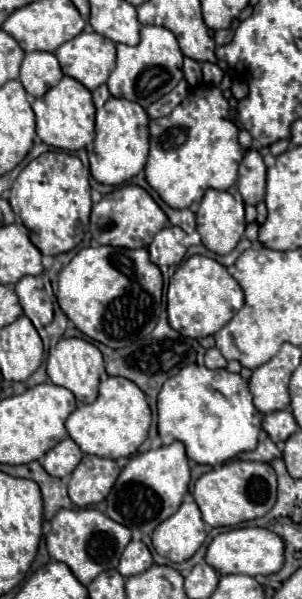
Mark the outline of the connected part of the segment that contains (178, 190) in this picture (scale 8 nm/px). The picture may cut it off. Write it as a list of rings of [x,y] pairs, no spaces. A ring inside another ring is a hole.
[[[200,85],[200,87],[194,87],[194,89],[188,93],[188,97],[186,97],[170,115],[166,115],[166,117],[162,117],[162,119],[150,121],[150,155],[148,155],[148,163],[146,163],[146,181],[148,181],[148,185],[160,195],[160,199],[162,199],[166,205],[170,205],[172,209],[188,209],[192,203],[198,203],[198,201],[202,199],[202,195],[206,193],[206,189],[222,189],[222,191],[230,189],[230,187],[236,183],[238,165],[240,165],[242,157],[244,157],[244,149],[242,149],[242,145],[238,143],[238,127],[236,127],[236,125],[232,123],[232,119],[230,119],[230,105],[228,105],[228,101],[224,99],[224,95],[222,95],[222,91],[220,91],[218,87],[214,87],[214,85]]]

